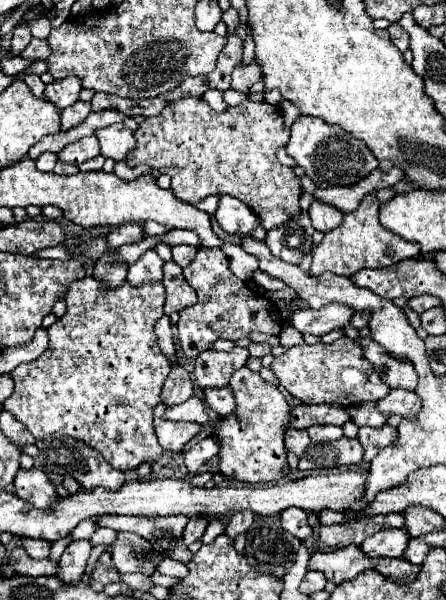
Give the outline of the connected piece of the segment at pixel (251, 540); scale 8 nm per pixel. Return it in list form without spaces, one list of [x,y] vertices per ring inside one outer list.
[[[258,516],[246,534],[244,556],[258,572],[284,578],[296,560],[300,540],[280,528],[278,516]]]

